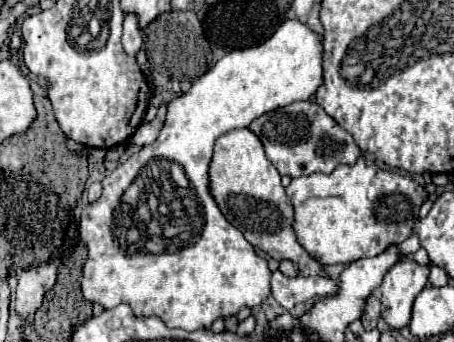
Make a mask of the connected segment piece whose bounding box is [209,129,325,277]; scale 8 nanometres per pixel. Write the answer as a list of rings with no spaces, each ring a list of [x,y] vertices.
[[[233,129],[225,135],[221,135],[217,141],[215,141],[215,149],[213,149],[213,159],[209,163],[209,191],[215,199],[215,203],[219,205],[221,213],[225,215],[225,219],[237,227],[245,239],[253,245],[253,247],[259,247],[263,249],[267,255],[271,255],[273,259],[281,261],[281,259],[291,259],[299,265],[301,269],[301,275],[325,275],[321,265],[307,255],[307,251],[297,243],[295,239],[295,233],[293,233],[293,205],[289,201],[289,197],[285,195],[285,189],[281,185],[281,175],[277,173],[277,169],[273,167],[273,163],[265,157],[265,151],[263,151],[263,145],[261,141],[257,139],[257,135],[253,135],[249,129]]]

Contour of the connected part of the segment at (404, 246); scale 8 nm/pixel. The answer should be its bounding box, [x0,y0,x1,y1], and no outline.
[399,233,421,257]

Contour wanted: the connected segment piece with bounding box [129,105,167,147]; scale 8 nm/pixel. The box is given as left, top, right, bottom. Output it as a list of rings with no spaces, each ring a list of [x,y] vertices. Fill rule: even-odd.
[[[159,105],[159,107],[157,107],[157,117],[155,117],[155,121],[153,121],[153,123],[141,123],[141,125],[137,127],[137,131],[131,135],[129,141],[135,143],[135,145],[139,145],[139,147],[153,143],[153,141],[157,139],[159,131],[161,131],[163,123],[165,123],[165,115],[167,115],[167,105]]]

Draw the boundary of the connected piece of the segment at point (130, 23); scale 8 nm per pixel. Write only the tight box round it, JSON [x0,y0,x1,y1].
[123,15,143,55]

